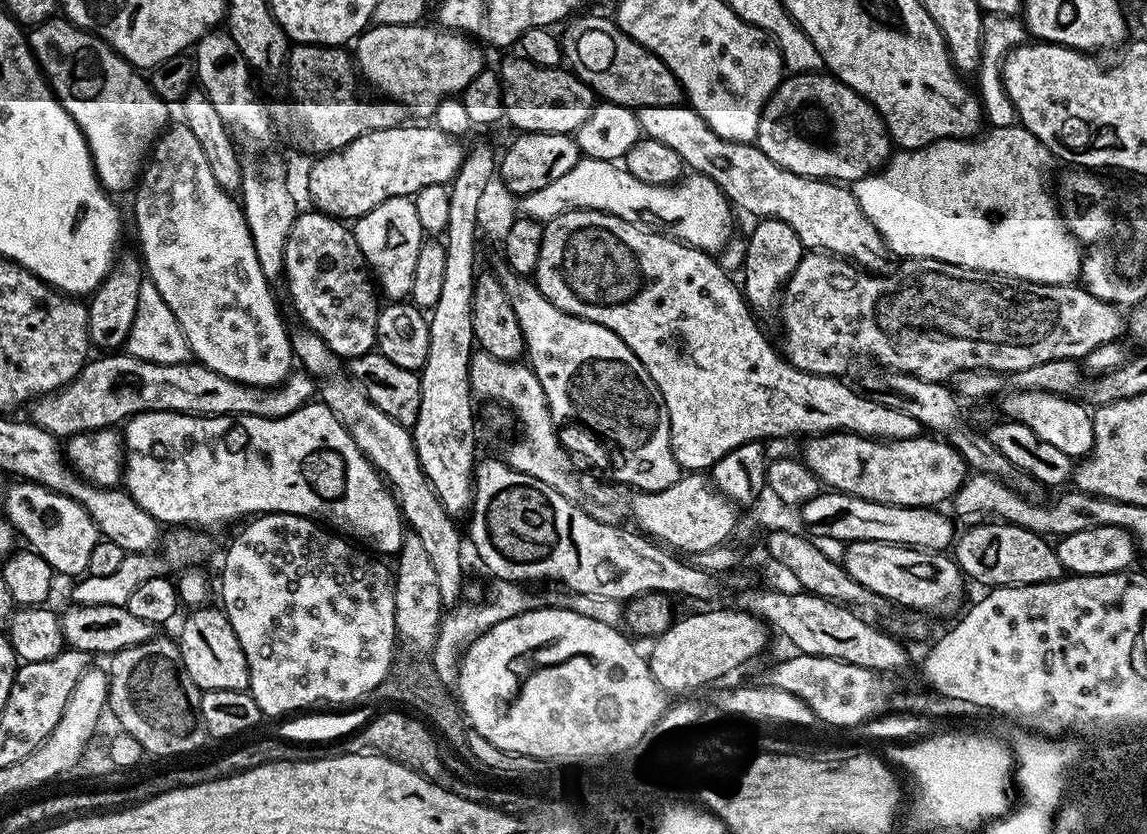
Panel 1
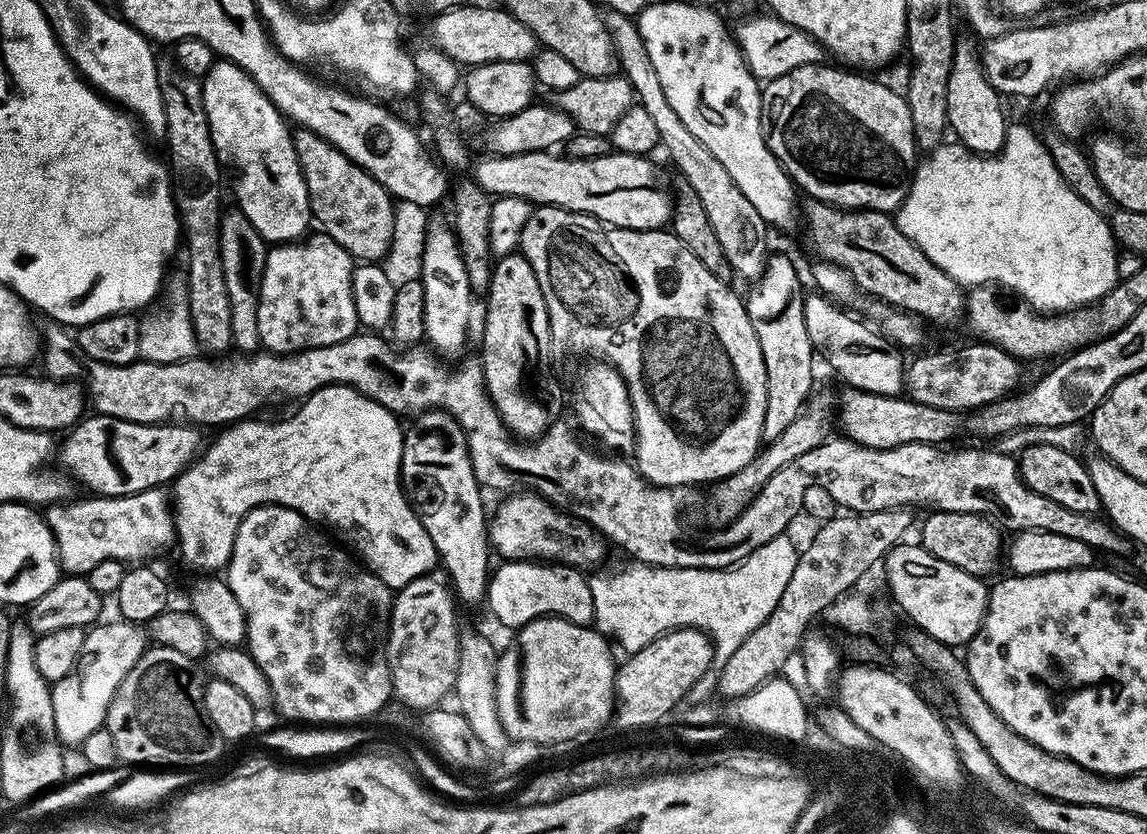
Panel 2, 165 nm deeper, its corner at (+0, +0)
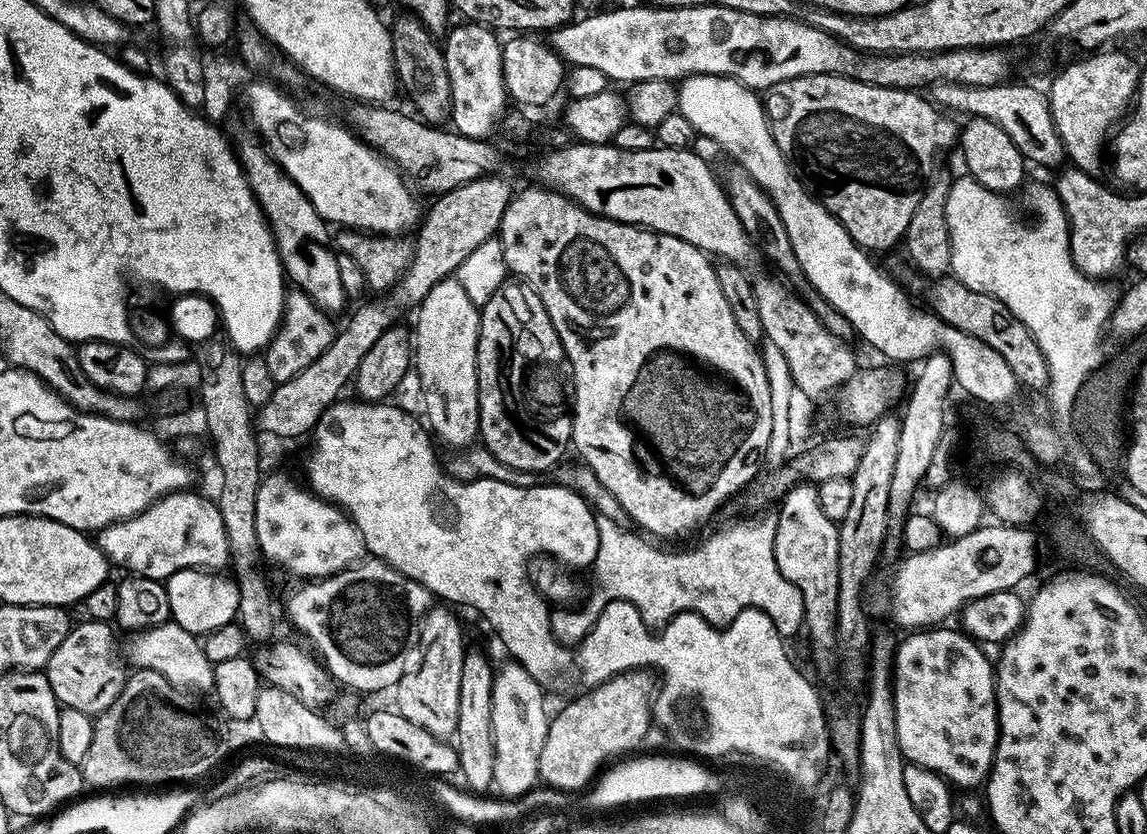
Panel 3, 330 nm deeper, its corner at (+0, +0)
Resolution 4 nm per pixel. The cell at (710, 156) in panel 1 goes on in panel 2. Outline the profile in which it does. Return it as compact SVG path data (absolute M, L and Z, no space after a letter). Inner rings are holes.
M809 199L808 205L803 205L802 220L808 223L808 240L816 247L816 252L821 261L829 264L837 264L839 268L845 268L852 275L857 289L861 293L869 292L872 296L877 296L880 300L885 300L888 306L893 309L909 313L917 318L923 318L925 321L933 320L936 324L952 324L955 320L963 321L966 316L966 292L965 289L954 278L950 278L950 274L946 274L942 270L938 270L938 266L934 266L934 262L930 262L930 258L926 258L926 254L922 254L922 250L918 250L918 246L914 242L910 242L910 238L906 238L906 234L902 234L902 230L898 230L895 219L887 212L869 212L867 210L849 210L847 208L835 208L832 204L824 204L820 200Z

